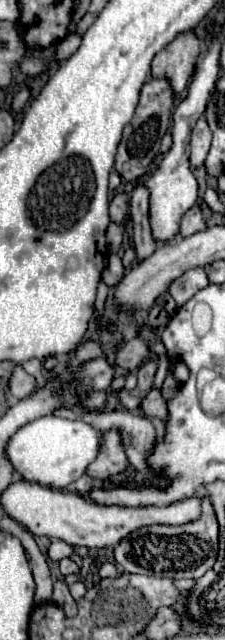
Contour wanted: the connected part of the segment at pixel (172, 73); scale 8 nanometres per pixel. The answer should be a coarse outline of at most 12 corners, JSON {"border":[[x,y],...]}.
{"border":[[182,32],[154,56],[152,76],[170,82],[174,100],[186,90],[200,52]]}

